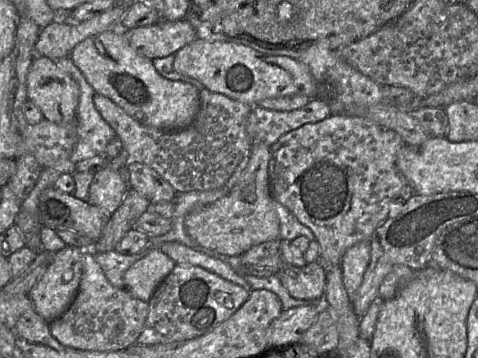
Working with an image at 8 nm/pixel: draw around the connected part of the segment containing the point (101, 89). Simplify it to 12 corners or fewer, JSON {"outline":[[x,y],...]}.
{"outline":[[120,28],[70,56],[96,93],[143,125],[179,130],[199,90],[160,75]]}

